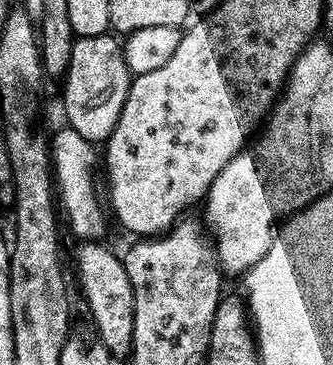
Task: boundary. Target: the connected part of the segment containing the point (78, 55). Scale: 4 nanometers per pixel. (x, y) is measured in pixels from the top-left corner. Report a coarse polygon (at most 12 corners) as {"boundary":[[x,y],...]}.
{"boundary":[[116,36],[77,37],[64,120],[108,142],[131,74]]}

